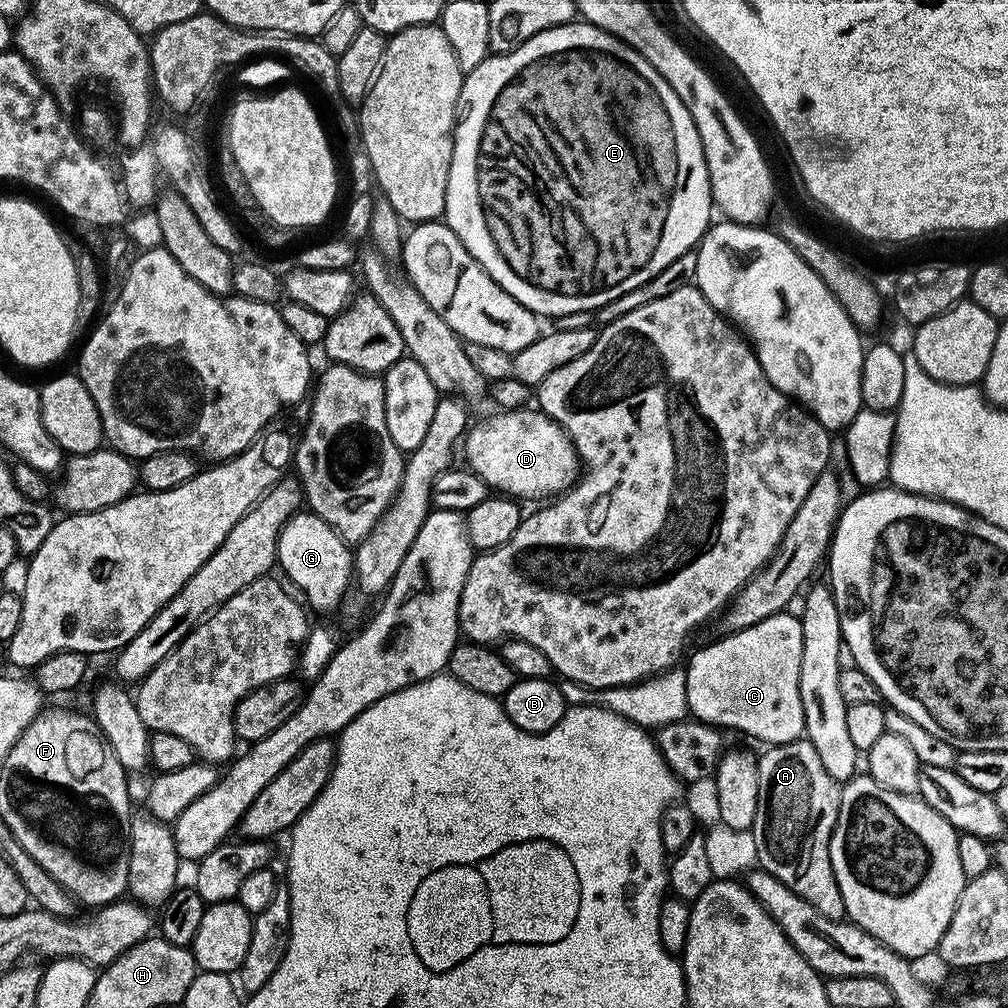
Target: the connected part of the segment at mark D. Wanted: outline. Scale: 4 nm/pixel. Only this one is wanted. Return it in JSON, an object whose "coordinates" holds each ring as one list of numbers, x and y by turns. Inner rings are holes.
{"coordinates":[[525,406,513,412,500,410,495,414,497,416,481,424,473,423,462,441,467,467,478,473,489,489,521,501,543,501,559,497,576,483,582,472,576,448,571,438,546,413]]}

